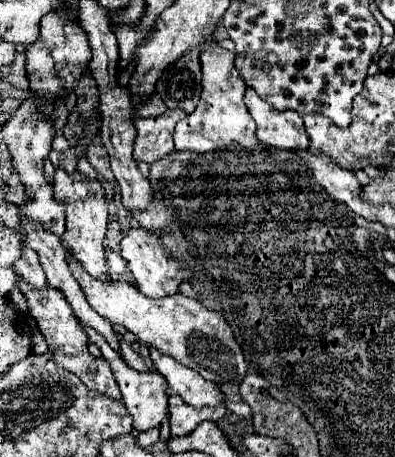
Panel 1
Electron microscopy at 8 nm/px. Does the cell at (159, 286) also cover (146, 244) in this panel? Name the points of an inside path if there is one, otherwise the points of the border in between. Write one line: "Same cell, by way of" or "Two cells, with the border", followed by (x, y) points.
Same cell, by way of (153, 278)

